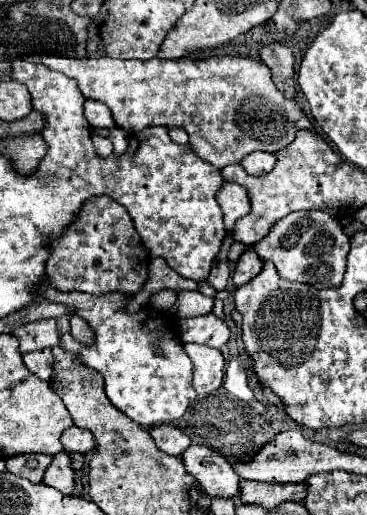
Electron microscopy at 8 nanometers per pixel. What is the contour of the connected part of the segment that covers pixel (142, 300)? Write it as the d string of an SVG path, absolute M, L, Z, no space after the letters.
M156 257L156 259L150 261L146 285L132 297L128 309L130 309L130 311L138 311L142 305L146 305L146 301L148 301L154 293L158 293L158 291L162 291L162 289L196 291L196 289L198 289L198 283L196 283L196 281L190 281L190 279L184 279L184 277L178 275L174 269L170 269L162 257Z

